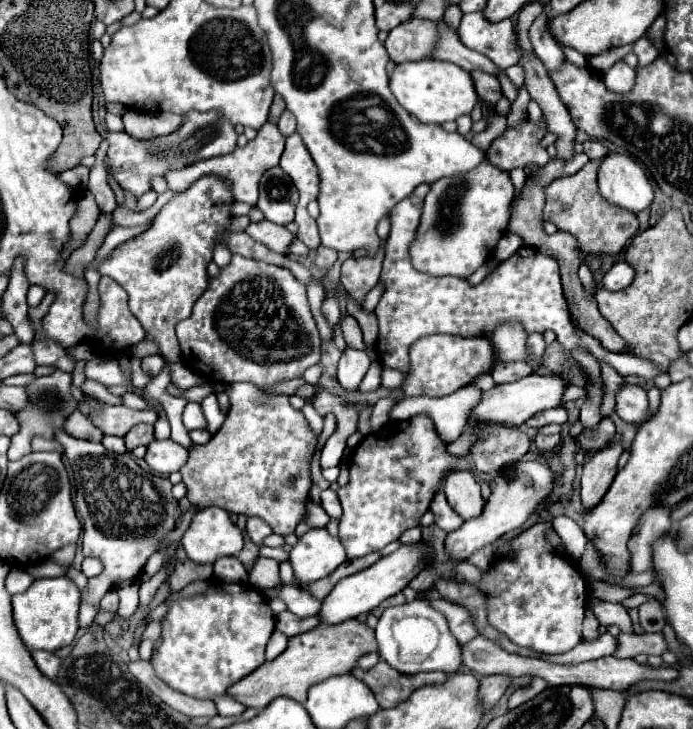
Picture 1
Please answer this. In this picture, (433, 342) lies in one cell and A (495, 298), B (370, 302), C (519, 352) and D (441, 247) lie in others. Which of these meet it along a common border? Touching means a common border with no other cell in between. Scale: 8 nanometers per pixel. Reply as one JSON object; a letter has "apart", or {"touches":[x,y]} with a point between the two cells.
{"A":{"touches":[441,333]},"B":"apart","C":{"touches":[492,346]},"D":"apart"}

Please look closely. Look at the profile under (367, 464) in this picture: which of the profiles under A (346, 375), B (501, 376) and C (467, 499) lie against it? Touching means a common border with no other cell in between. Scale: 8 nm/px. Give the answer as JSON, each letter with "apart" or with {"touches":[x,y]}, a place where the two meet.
{"A":"apart","B":"apart","C":{"touches":[445,475]}}

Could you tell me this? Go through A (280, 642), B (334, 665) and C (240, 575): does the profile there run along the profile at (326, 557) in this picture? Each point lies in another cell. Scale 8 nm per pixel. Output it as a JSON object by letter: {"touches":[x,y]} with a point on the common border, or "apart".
{"A":"apart","B":"apart","C":"apart"}

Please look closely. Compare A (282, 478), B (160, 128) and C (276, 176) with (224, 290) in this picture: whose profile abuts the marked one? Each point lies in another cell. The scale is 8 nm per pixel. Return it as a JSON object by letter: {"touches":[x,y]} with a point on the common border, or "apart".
{"A":{"touches":[247,382]},"B":"apart","C":"apart"}

